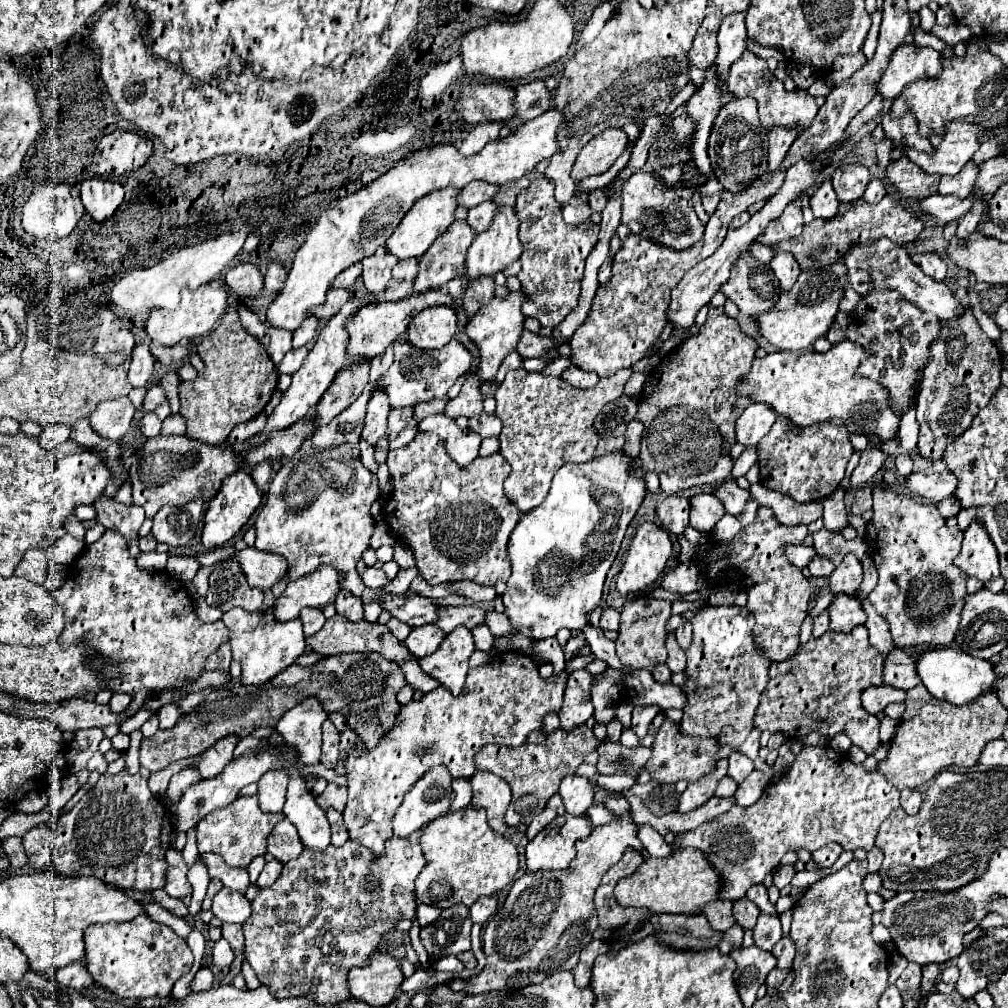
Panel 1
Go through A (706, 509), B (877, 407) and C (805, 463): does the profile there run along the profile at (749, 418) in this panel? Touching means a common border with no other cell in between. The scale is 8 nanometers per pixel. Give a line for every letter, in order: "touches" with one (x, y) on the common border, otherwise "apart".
A: apart
B: touches (767, 405)
C: touches (767, 432)

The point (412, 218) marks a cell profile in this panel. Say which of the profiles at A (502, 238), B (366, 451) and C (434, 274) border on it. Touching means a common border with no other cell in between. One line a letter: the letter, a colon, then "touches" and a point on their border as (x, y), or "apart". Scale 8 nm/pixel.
A: apart
B: apart
C: touches (437, 238)

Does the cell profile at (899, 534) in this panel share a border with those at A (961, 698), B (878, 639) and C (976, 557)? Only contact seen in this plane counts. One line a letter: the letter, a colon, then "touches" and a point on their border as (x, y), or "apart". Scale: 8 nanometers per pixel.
A: touches (939, 648)
B: touches (885, 621)
C: touches (957, 554)

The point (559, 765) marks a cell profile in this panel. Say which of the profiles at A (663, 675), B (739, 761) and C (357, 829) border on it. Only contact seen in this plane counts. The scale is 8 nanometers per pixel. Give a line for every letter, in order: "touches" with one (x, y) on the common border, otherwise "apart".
A: apart
B: apart
C: touches (493, 743)

